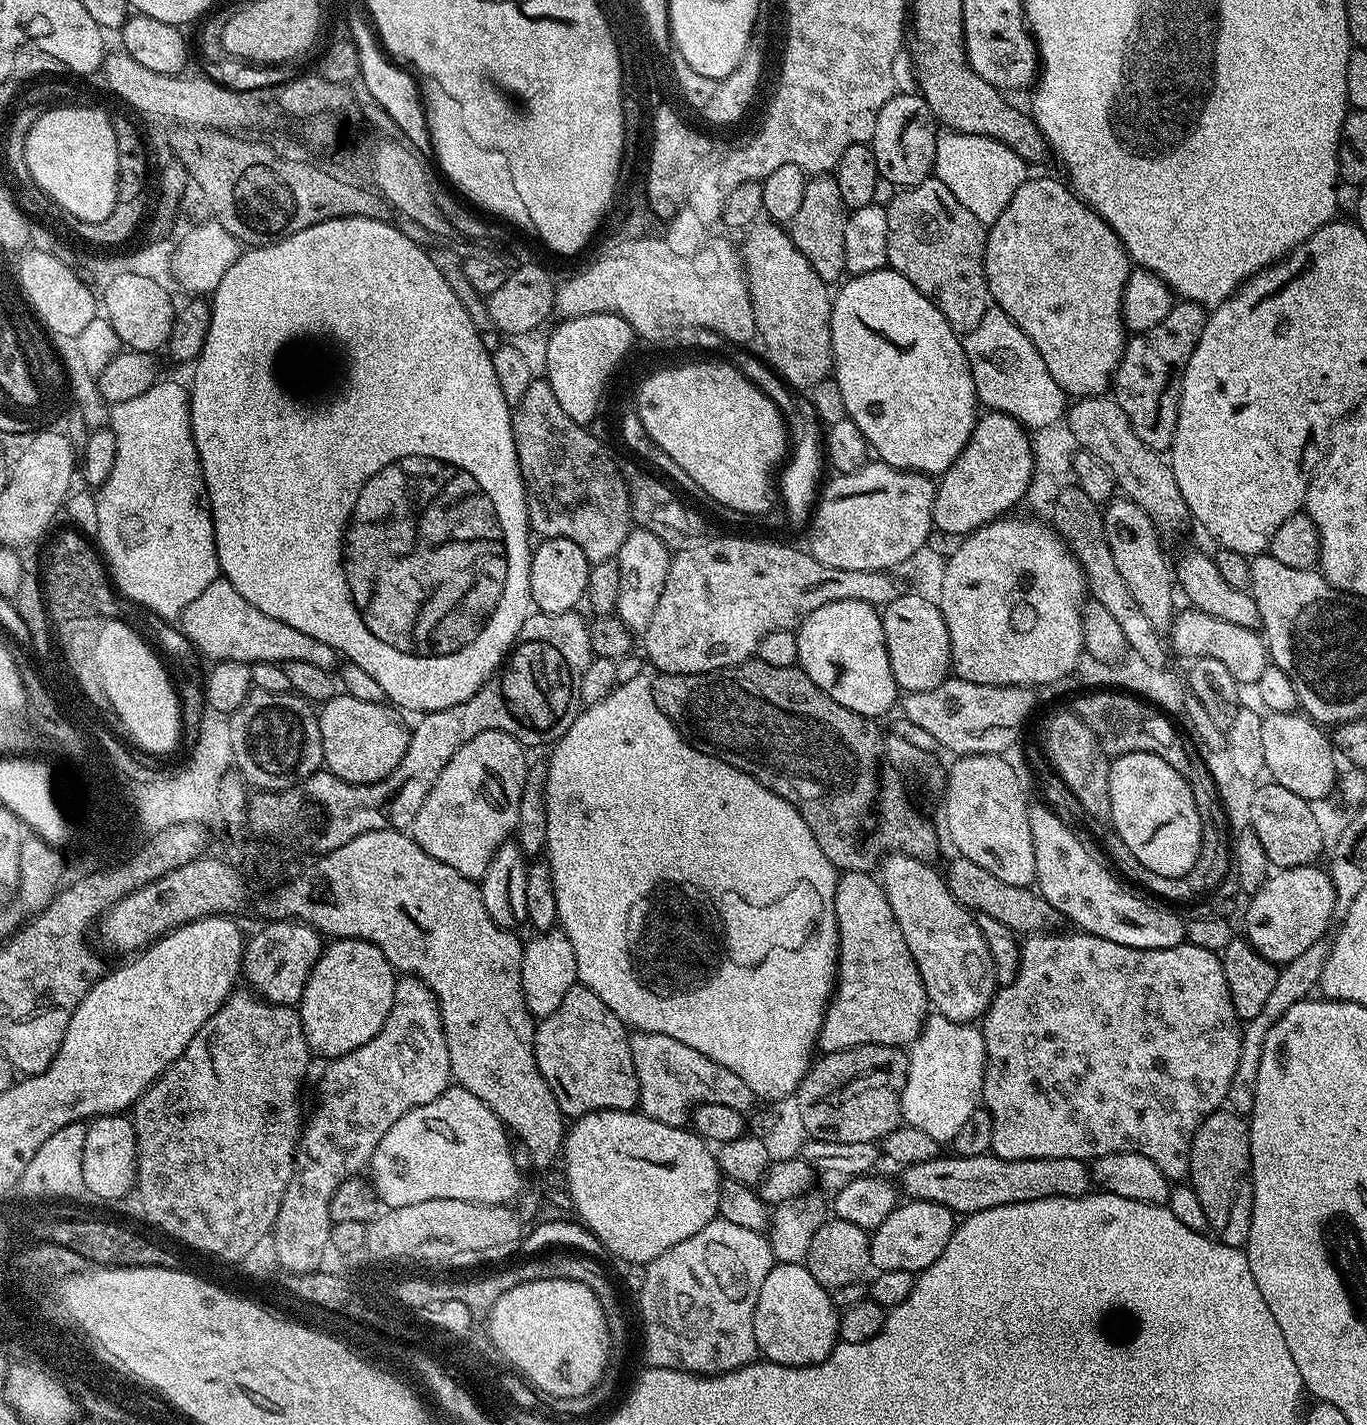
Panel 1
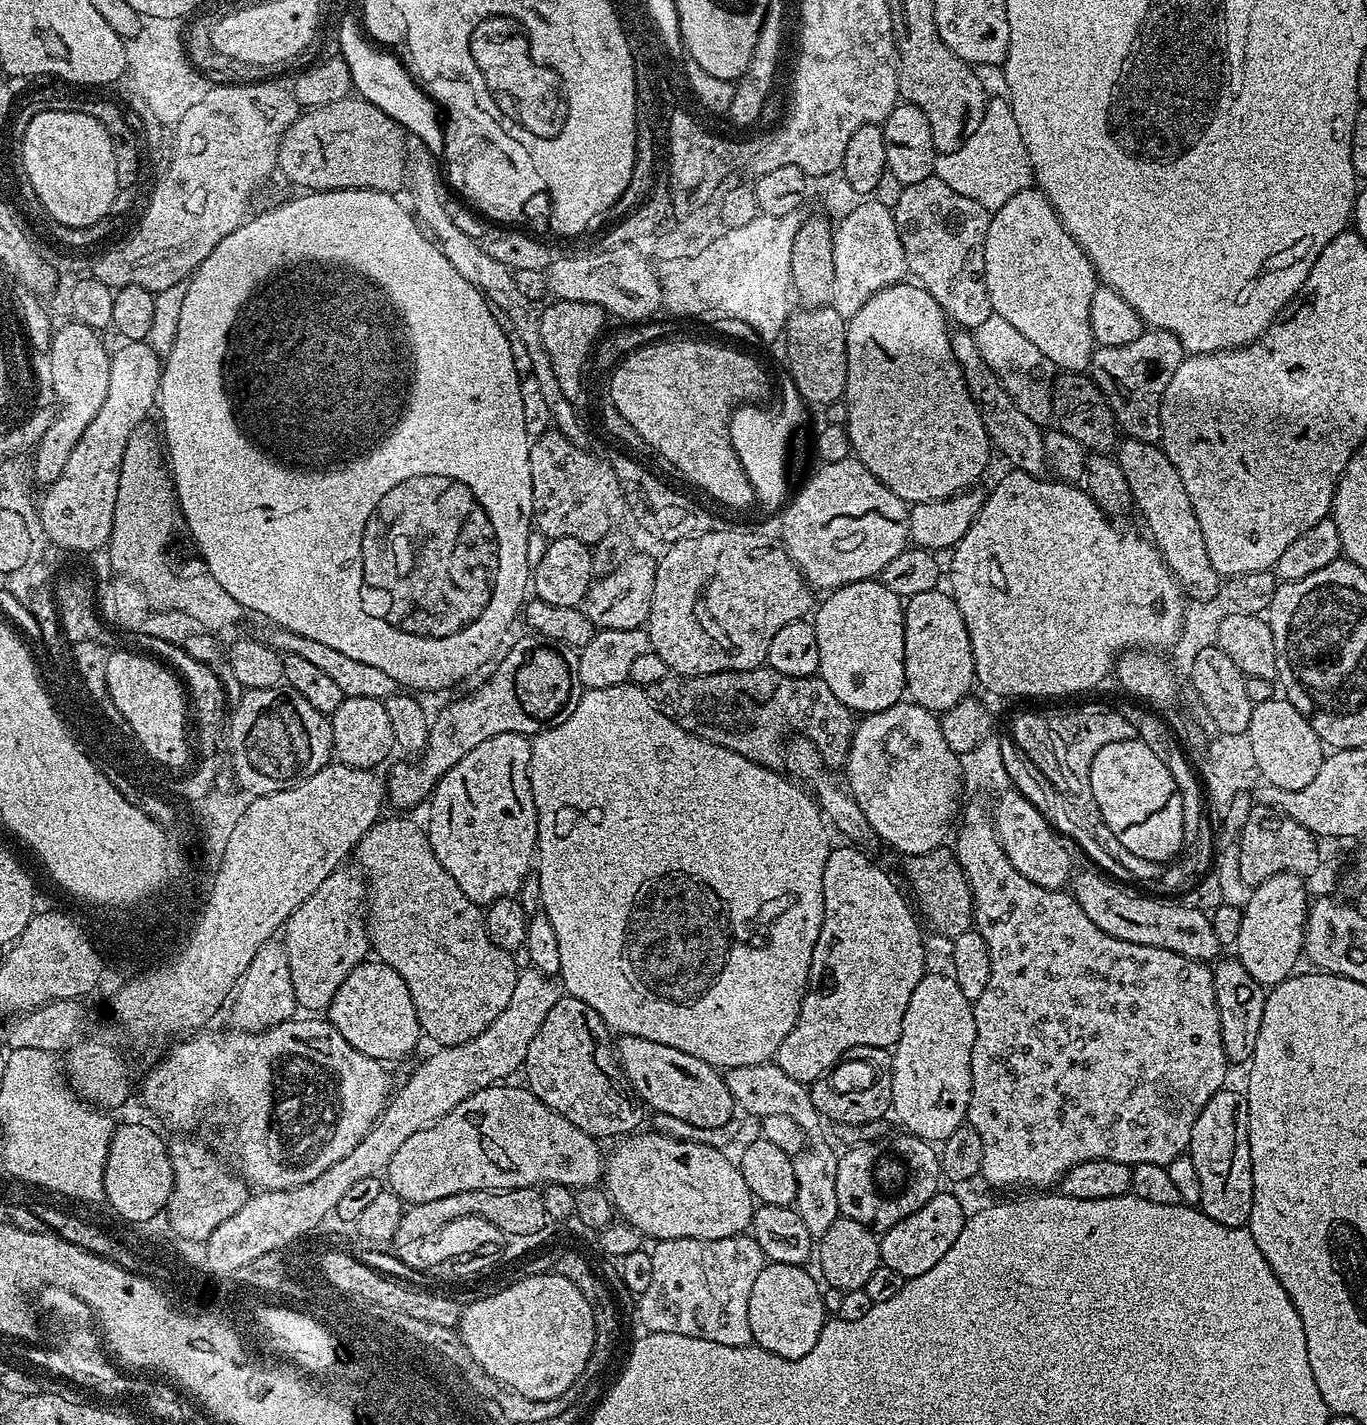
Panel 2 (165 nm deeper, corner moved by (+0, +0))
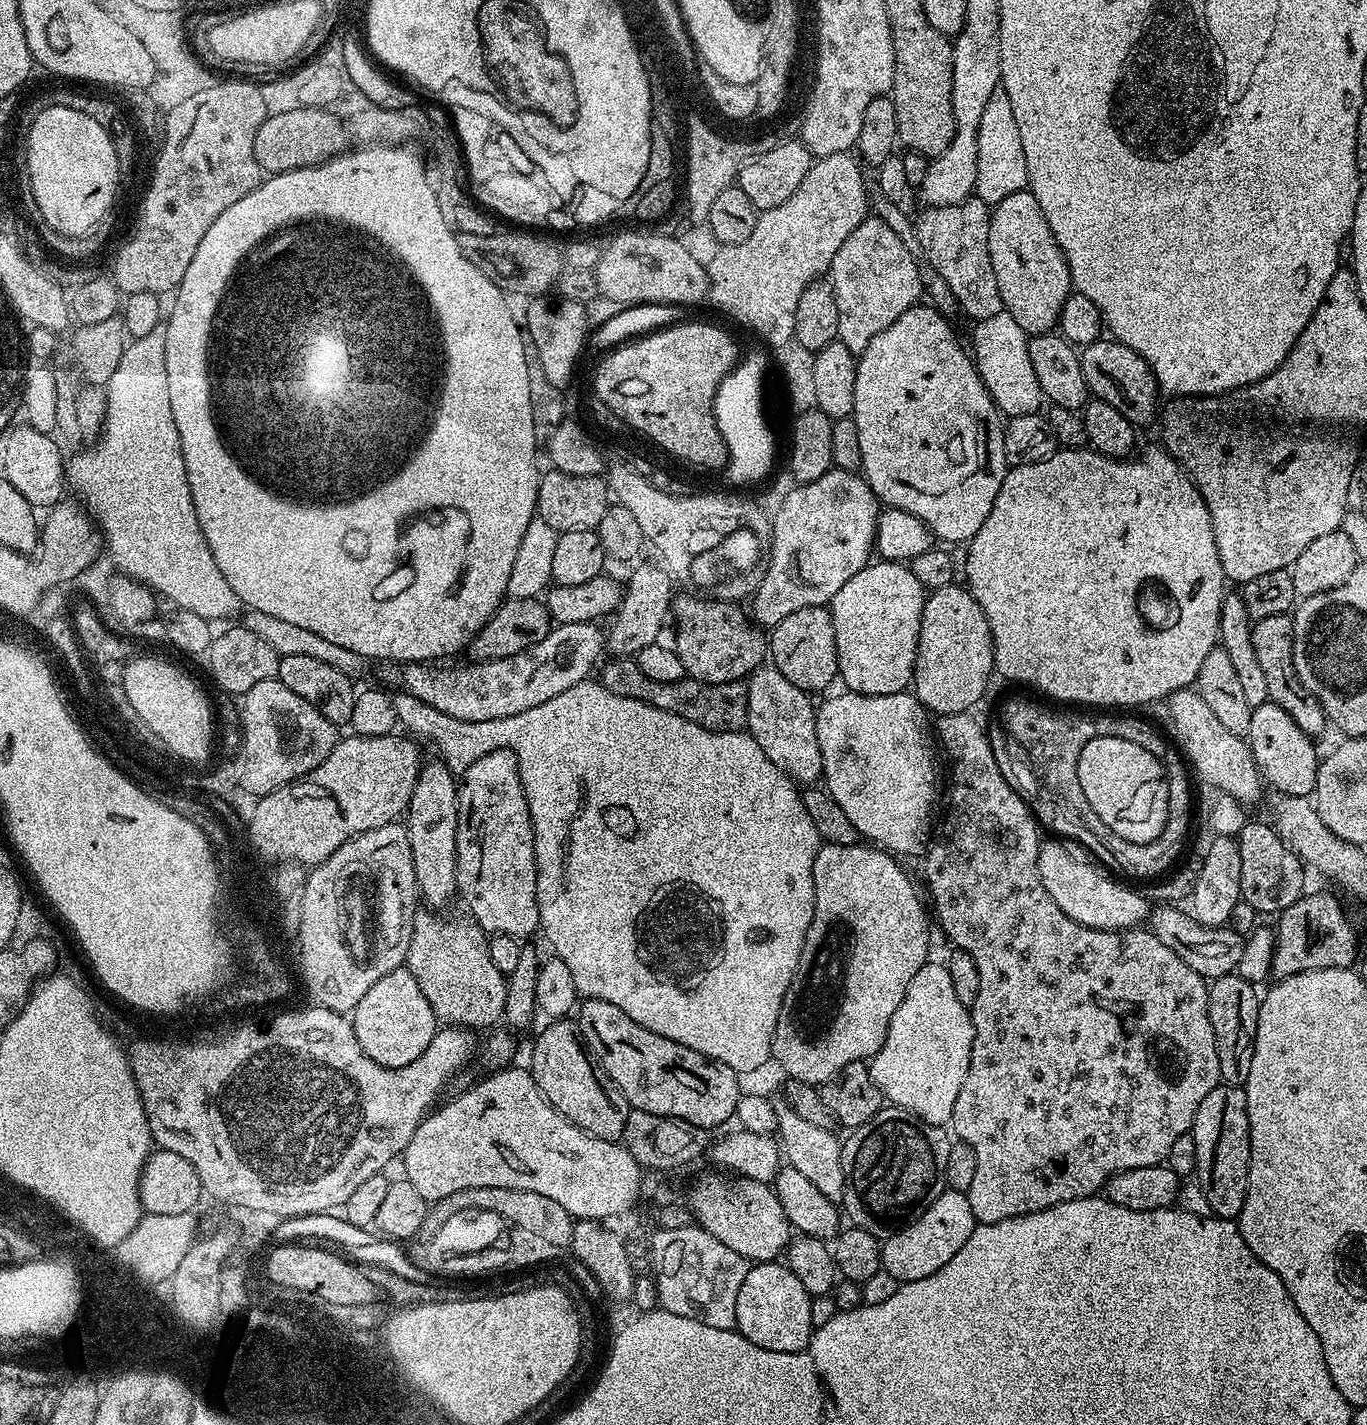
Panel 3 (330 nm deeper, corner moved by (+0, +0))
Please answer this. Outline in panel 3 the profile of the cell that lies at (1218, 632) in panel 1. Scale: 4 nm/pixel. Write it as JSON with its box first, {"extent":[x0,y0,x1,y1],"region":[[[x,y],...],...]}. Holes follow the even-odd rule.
{"extent":[1250,615,1326,738],"region":[[[1291,615],[1275,616],[1274,618],[1262,618],[1255,621],[1250,633],[1250,639],[1254,646],[1254,655],[1262,666],[1266,678],[1266,690],[1271,703],[1282,706],[1294,722],[1308,736],[1316,738],[1323,728],[1326,728],[1326,717],[1322,706],[1314,697],[1308,695],[1308,691],[1302,686],[1298,674],[1294,670],[1294,654],[1292,653],[1292,618]]]}

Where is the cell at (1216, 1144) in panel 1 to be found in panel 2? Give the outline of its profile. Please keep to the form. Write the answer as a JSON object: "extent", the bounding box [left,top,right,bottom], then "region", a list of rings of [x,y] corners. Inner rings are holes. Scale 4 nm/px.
{"extent":[1187,1088,1252,1228],"region":[[[1221,1088],[1198,1114],[1190,1134],[1187,1155],[1198,1170],[1201,1200],[1198,1205],[1214,1222],[1231,1228],[1247,1225],[1252,1209],[1252,1155],[1248,1141],[1248,1098],[1245,1093]]]}

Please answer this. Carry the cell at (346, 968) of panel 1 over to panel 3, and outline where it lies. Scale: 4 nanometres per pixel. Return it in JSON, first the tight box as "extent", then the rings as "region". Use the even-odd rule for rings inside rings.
{"extent":[350,966,438,1068],"region":[[[407,966],[390,970],[386,978],[378,978],[370,990],[358,1002],[355,1012],[350,1016],[352,1029],[358,1038],[358,1046],[366,1050],[374,1062],[387,1068],[401,1068],[426,1050],[438,1031],[438,1021],[434,1010],[430,1010],[430,1002],[426,1002],[426,994],[422,994],[414,974],[410,974]]]}

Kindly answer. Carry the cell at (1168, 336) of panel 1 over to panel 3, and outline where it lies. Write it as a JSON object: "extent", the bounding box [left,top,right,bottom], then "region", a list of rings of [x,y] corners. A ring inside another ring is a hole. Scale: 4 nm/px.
{"extent":[1079,338,1158,426],"region":[[[1101,338],[1092,344],[1083,345],[1079,357],[1082,378],[1086,378],[1088,391],[1095,399],[1114,406],[1114,410],[1118,410],[1118,414],[1122,414],[1122,418],[1126,418],[1134,426],[1148,424],[1155,418],[1158,385],[1156,375],[1150,370],[1146,358],[1111,338]]]}

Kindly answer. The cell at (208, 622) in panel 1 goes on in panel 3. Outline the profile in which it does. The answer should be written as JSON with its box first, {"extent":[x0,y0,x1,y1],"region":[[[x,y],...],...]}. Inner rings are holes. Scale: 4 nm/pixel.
{"extent":[379,622,606,722],"region":[[[592,622],[556,624],[552,631],[546,634],[546,638],[542,638],[542,642],[510,658],[471,662],[472,664],[464,664],[461,668],[440,668],[444,666],[429,666],[424,662],[384,662],[379,665],[379,683],[389,684],[384,686],[421,699],[426,702],[426,706],[434,706],[434,710],[442,710],[442,714],[450,714],[450,718],[458,718],[462,722],[490,722],[494,718],[510,718],[510,714],[522,714],[522,710],[530,710],[530,706],[542,706],[542,702],[550,702],[550,698],[562,694],[562,690],[570,690],[570,686],[578,686],[578,682],[593,675],[597,667],[596,659],[599,658],[600,652],[602,656],[606,648],[605,633],[601,629],[599,632],[596,626]]]}

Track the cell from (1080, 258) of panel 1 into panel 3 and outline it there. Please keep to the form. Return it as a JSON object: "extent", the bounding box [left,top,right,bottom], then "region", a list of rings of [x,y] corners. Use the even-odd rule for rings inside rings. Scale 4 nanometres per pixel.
{"extent":[988,190,1074,337],"region":[[[1031,190],[1010,194],[991,209],[988,253],[994,278],[998,278],[998,294],[1002,294],[1004,312],[1029,337],[1051,333],[1057,327],[1066,298],[1074,291],[1066,258],[1038,206]]]}

